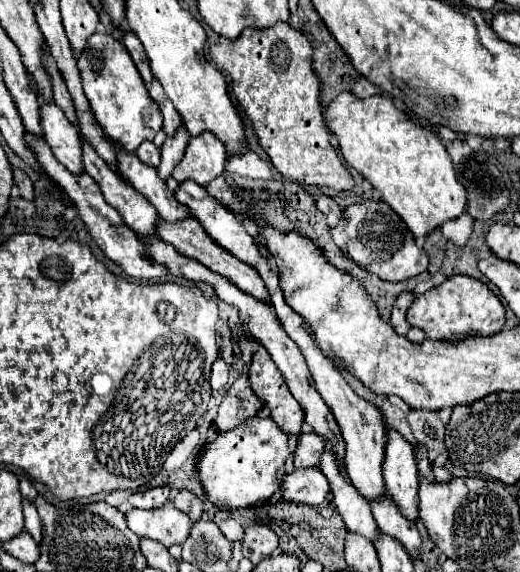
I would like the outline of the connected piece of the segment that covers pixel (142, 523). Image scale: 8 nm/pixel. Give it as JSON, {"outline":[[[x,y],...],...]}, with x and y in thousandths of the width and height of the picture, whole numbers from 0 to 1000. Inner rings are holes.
{"outline":[[[321,876],[313,886],[298,893],[275,893],[275,890],[252,890],[244,897],[244,921],[263,932],[267,939],[287,939],[317,956],[348,953],[367,925],[367,907],[340,893],[340,886]]]}

